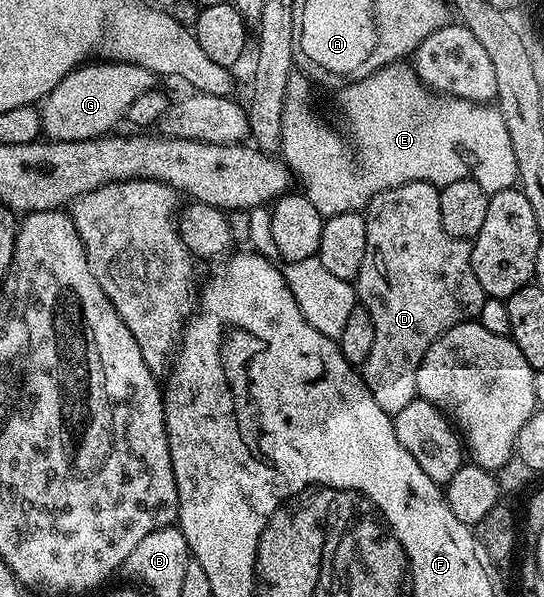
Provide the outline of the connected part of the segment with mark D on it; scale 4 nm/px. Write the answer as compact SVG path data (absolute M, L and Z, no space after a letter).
M415 181L414 183L402 183L402 187L390 187L386 191L376 193L367 205L364 222L366 223L366 259L362 259L362 271L358 271L354 284L359 304L368 309L370 319L374 319L374 347L370 351L370 359L366 359L366 363L362 366L362 376L364 386L368 388L370 395L374 395L374 403L378 403L378 407L382 407L382 411L395 415L398 411L402 411L402 407L406 407L406 403L417 400L418 367L428 348L450 327L460 324L461 321L479 318L486 295L482 291L482 283L478 283L478 275L474 275L471 244L463 237L450 236L442 227L440 189L437 186Z

